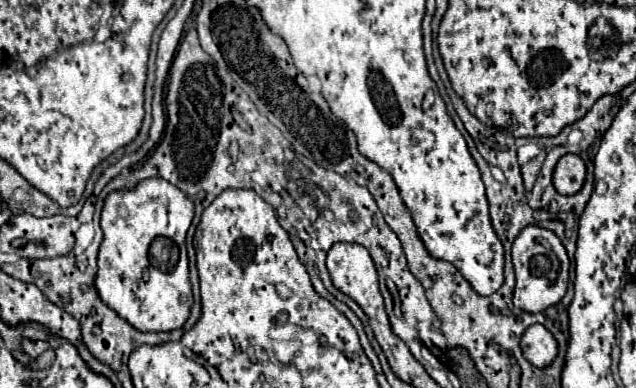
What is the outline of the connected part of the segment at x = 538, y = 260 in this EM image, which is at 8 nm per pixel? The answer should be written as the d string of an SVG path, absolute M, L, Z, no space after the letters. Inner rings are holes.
M535 225L525 227L515 239L511 255L513 255L515 275L517 275L517 285L513 295L515 307L527 313L541 313L563 299L569 281L569 257L563 243L553 231Z

